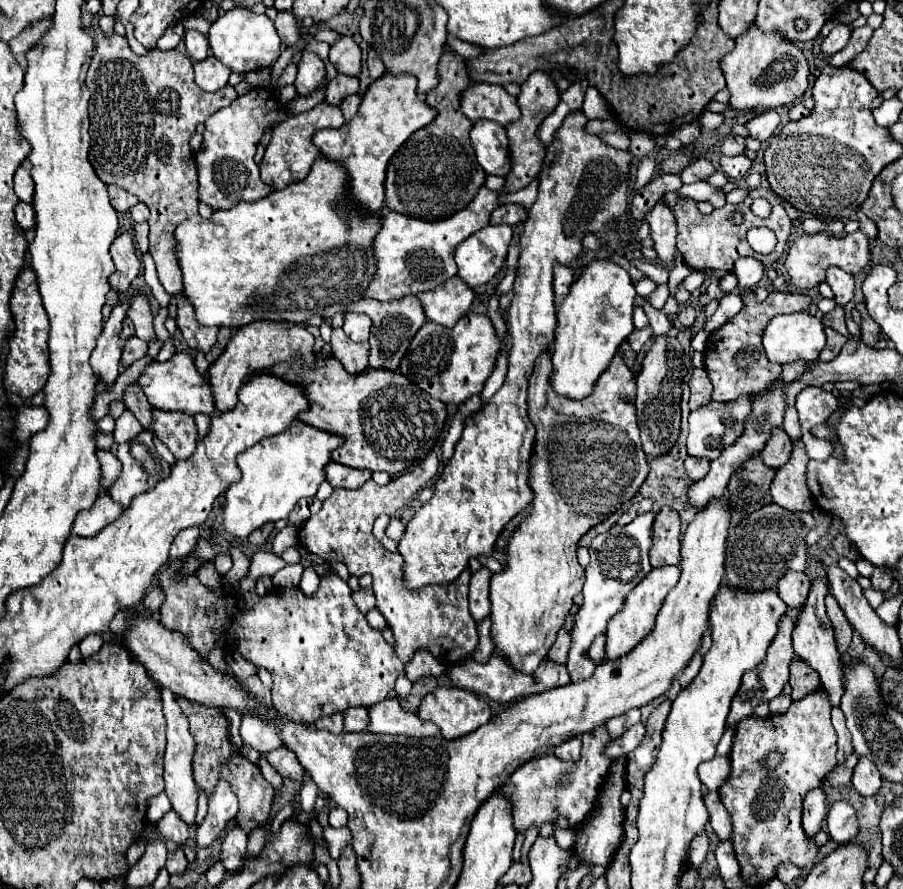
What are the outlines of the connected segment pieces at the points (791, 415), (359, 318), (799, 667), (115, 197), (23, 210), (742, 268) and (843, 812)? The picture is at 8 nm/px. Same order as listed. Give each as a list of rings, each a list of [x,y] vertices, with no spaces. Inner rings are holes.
[[[794,406],[792,408],[788,408],[786,410],[786,414],[784,414],[784,430],[792,436],[792,440],[798,440],[802,434],[800,434],[800,430],[798,430],[798,414],[796,414],[796,410],[794,410]]]
[[[346,314],[344,318],[344,326],[342,330],[346,332],[346,336],[352,342],[366,342],[370,336],[370,318],[366,318],[364,314]]]
[[[794,658],[790,664],[790,686],[792,686],[792,700],[802,698],[820,688],[818,674],[812,674],[810,666],[800,658]]]
[[[108,186],[108,194],[110,194],[110,202],[116,212],[128,212],[130,206],[134,206],[138,202],[136,196],[132,196],[130,192],[126,192],[124,188],[118,188],[118,186]]]
[[[18,201],[16,204],[16,220],[23,230],[31,229],[35,226],[35,212],[31,204]]]
[[[740,258],[732,272],[738,278],[738,286],[736,286],[738,292],[752,290],[764,278],[764,264],[760,260],[754,260],[754,258]]]
[[[834,802],[828,810],[826,824],[830,830],[830,838],[836,844],[846,844],[858,836],[858,818],[848,802]]]

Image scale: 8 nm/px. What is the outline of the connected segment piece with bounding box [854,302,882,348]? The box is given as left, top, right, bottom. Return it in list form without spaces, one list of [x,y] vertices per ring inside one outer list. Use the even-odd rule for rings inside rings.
[[[856,302],[856,304],[854,304],[854,310],[860,312],[860,340],[862,340],[864,344],[868,344],[870,348],[874,348],[874,344],[876,344],[876,342],[880,340],[880,336],[882,336],[882,328],[870,318],[864,302]]]

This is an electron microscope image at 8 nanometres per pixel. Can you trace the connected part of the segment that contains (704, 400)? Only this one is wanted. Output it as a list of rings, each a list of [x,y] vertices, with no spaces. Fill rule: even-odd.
[[[694,368],[690,378],[690,410],[696,410],[710,402],[710,380],[704,368]]]

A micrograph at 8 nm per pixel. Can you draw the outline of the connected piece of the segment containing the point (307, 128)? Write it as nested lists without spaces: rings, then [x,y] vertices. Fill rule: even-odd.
[[[320,102],[312,110],[302,112],[298,116],[288,116],[284,122],[280,122],[274,128],[272,140],[266,146],[266,154],[264,154],[262,164],[260,164],[260,178],[262,178],[262,182],[270,184],[274,190],[282,190],[288,184],[306,178],[306,174],[310,172],[310,166],[320,156],[320,150],[312,144],[314,132],[320,130],[320,128],[340,128],[342,124],[344,124],[342,110],[338,106],[330,106],[326,102]]]

